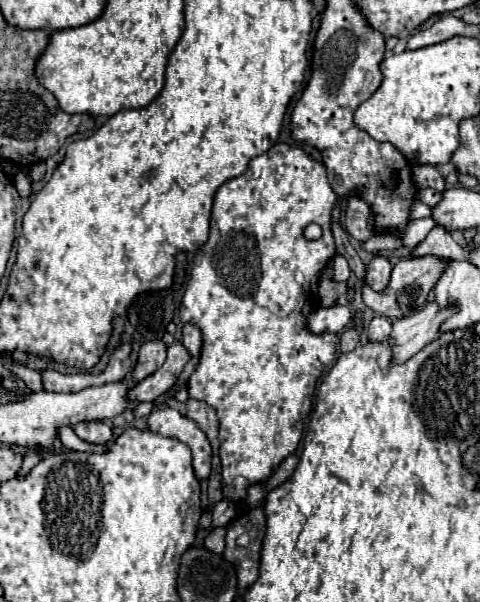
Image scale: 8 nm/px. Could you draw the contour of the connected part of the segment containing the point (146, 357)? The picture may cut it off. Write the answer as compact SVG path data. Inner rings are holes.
M147 341L139 349L137 365L131 373L131 379L137 383L149 375L153 375L165 361L165 343L163 341Z

